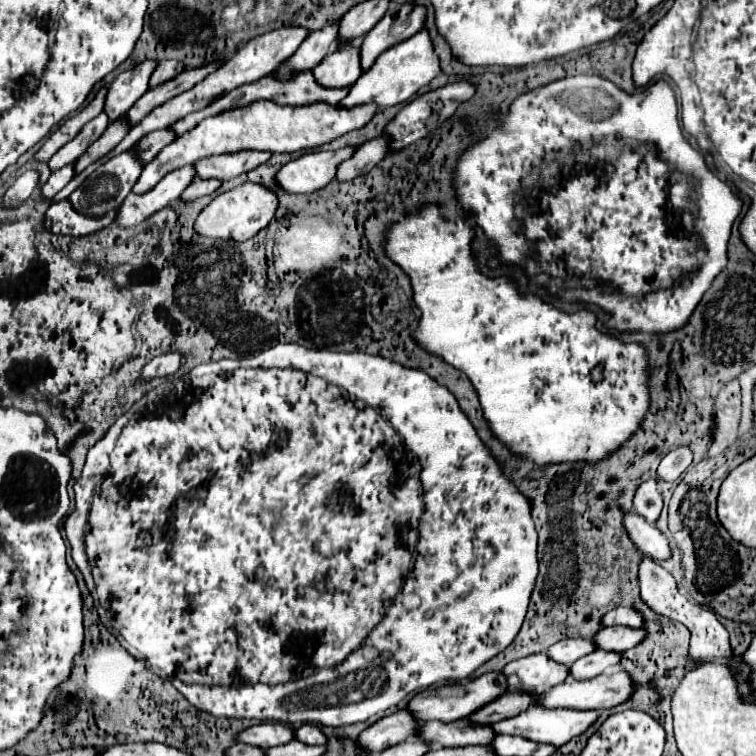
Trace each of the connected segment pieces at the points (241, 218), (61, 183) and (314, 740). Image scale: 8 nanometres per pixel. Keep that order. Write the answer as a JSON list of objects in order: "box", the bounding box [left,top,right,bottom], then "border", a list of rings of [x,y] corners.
[{"box":[195,183,277,241],"border":[[[243,183],[223,195],[217,195],[197,217],[195,231],[211,239],[233,239],[247,241],[269,225],[277,211],[277,197],[271,189],[259,187],[259,183]]]},{"box":[41,165,73,201],"border":[[[73,165],[63,167],[61,171],[51,173],[51,177],[47,179],[47,183],[41,187],[41,197],[47,199],[47,201],[51,201],[53,195],[59,193],[59,191],[61,191],[61,189],[71,181],[71,179],[73,179]]]},{"box":[293,725,325,745],"border":[[[301,725],[293,729],[293,739],[307,743],[307,745],[325,745],[325,735],[321,735],[319,727],[315,725]]]}]

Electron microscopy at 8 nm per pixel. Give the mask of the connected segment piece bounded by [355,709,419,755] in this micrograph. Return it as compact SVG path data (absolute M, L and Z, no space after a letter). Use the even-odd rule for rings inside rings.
M399 709L393 715L387 715L379 721L375 721L371 727L359 733L355 745L367 753L377 753L383 751L399 741L411 739L417 733L417 721L409 715L409 711Z

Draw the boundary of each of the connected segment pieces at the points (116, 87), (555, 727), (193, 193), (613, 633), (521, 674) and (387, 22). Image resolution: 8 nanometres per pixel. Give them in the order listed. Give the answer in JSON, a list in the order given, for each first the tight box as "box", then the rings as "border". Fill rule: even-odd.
[{"box":[103,61,157,121],"border":[[[153,61],[139,63],[133,69],[123,71],[109,85],[107,97],[105,97],[105,107],[103,107],[109,121],[121,119],[121,115],[125,115],[125,111],[129,111],[129,107],[133,107],[133,103],[149,89],[149,75],[153,73],[155,67],[157,67],[157,63],[153,63]]]},{"box":[491,707,597,747],"border":[[[529,707],[523,713],[491,723],[495,733],[519,735],[535,743],[549,743],[561,747],[569,739],[581,735],[595,719],[597,711],[545,711],[545,707]]]},{"box":[181,179,221,203],"border":[[[195,179],[195,181],[183,191],[181,201],[183,201],[183,203],[189,203],[189,201],[193,201],[193,199],[197,199],[197,197],[209,195],[209,193],[213,193],[219,185],[221,185],[221,181],[217,181],[217,179],[209,179],[209,181]]]},{"box":[593,627,641,651],"border":[[[603,627],[593,635],[593,643],[603,651],[625,651],[641,641],[641,631],[629,627]]]},{"box":[501,653,569,695],"border":[[[537,653],[507,663],[501,673],[505,675],[509,691],[541,695],[541,691],[563,683],[569,677],[569,667],[553,663],[551,659],[545,659],[543,653]]]},{"box":[361,5,425,71],"border":[[[391,5],[387,9],[387,15],[363,37],[361,43],[361,69],[367,71],[375,59],[387,51],[389,47],[409,39],[419,29],[423,29],[425,23],[425,7],[423,5]]]}]

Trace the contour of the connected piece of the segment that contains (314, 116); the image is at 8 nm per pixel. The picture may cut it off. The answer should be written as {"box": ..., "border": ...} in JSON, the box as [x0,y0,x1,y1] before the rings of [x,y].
{"box":[133,101,377,193],"border":[[[257,101],[249,107],[239,107],[233,111],[225,111],[213,119],[201,121],[193,131],[187,131],[185,135],[177,137],[173,143],[169,143],[157,159],[149,161],[139,181],[133,187],[133,193],[145,193],[153,189],[167,173],[173,169],[181,169],[185,165],[193,165],[199,159],[223,155],[223,153],[237,153],[237,151],[269,151],[269,153],[293,153],[301,149],[315,149],[319,145],[325,145],[353,129],[361,129],[365,123],[369,123],[375,115],[377,107],[367,103],[365,107],[353,107],[353,109],[341,109],[337,105],[325,107],[313,105],[313,107],[277,107],[269,101]]]}

